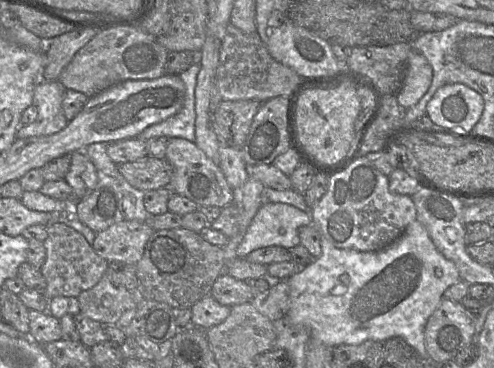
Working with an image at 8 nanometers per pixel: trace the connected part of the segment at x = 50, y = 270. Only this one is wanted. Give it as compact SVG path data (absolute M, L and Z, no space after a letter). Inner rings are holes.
M64 222L48 225L47 233L43 241L46 258L40 268L46 280L44 293L47 298L78 297L81 292L95 286L105 274L109 262L95 252L92 244L81 233Z

